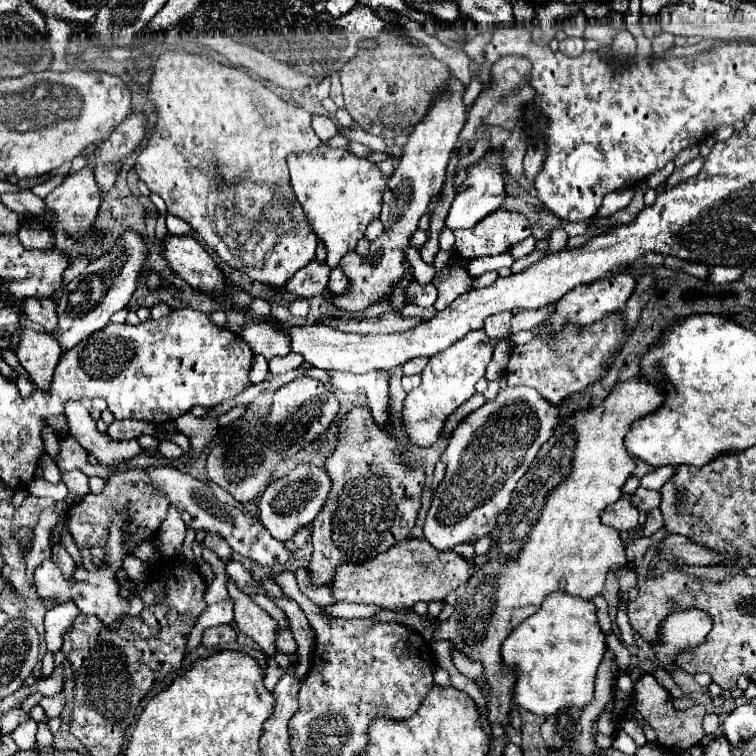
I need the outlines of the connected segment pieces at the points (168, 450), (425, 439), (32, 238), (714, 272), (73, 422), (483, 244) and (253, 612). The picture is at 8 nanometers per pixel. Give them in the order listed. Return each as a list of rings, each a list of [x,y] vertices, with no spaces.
[[[162,440],[162,442],[158,444],[158,452],[160,452],[164,458],[168,458],[168,460],[176,460],[176,458],[180,458],[180,456],[184,454],[182,448],[180,448],[178,444],[170,442],[170,440]]]
[[[484,330],[468,332],[462,340],[452,344],[448,350],[429,359],[424,372],[422,372],[422,384],[418,388],[414,388],[404,400],[402,426],[412,444],[416,444],[420,448],[430,448],[438,440],[446,418],[458,406],[462,406],[470,396],[474,396],[474,392],[476,392],[474,386],[484,376],[486,366],[494,352],[494,348],[490,344],[480,346],[482,342],[488,342],[488,336],[484,334]]]
[[[38,226],[20,228],[18,240],[20,240],[22,248],[30,248],[30,250],[50,250],[52,248],[50,232],[44,228],[38,228]]]
[[[710,266],[708,268],[708,278],[706,282],[712,284],[724,284],[724,282],[734,282],[740,278],[740,270],[738,268],[722,268],[722,266]]]
[[[68,400],[64,404],[64,416],[68,420],[68,432],[90,452],[98,458],[100,464],[104,466],[116,466],[124,460],[134,458],[140,454],[138,442],[132,440],[122,440],[122,442],[112,442],[106,434],[100,434],[96,430],[96,422],[92,420],[90,412],[76,400]]]
[[[496,210],[488,214],[480,224],[468,230],[456,230],[456,256],[462,262],[508,252],[516,242],[530,236],[528,220],[518,212]]]
[[[242,598],[240,602],[234,602],[234,618],[236,628],[254,638],[266,656],[272,656],[272,652],[276,652],[278,622],[252,598]]]

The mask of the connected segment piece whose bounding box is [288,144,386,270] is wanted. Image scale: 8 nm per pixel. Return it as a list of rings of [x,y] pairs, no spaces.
[[[320,144],[320,148],[312,152],[290,154],[288,168],[294,196],[302,204],[312,230],[324,240],[328,252],[326,264],[334,270],[340,256],[356,248],[366,226],[380,218],[386,178],[374,162],[358,158],[348,150],[332,150],[326,144]]]

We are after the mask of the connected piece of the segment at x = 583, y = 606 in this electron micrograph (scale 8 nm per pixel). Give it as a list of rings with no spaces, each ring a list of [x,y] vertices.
[[[564,590],[546,596],[540,610],[526,618],[502,644],[502,658],[516,668],[518,682],[514,686],[514,704],[530,710],[536,716],[554,716],[564,706],[582,708],[594,698],[594,680],[600,660],[606,652],[606,634],[598,626],[596,608],[590,600],[572,596]]]

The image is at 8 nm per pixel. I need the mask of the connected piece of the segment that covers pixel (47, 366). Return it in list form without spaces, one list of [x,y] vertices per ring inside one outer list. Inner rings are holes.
[[[22,330],[22,342],[18,346],[18,360],[30,372],[30,378],[42,392],[48,392],[52,382],[52,372],[62,356],[60,344],[48,332]],[[30,334],[34,334],[34,346],[30,342]]]

